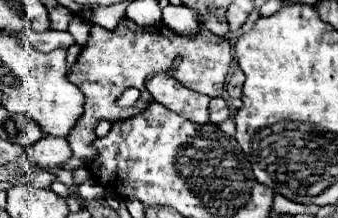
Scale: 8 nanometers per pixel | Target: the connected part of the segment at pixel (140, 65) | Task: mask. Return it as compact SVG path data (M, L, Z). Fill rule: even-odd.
M123 20L119 28L113 32L107 32L105 28L93 24L91 28L91 38L87 46L83 46L81 56L73 64L71 72L67 74L69 82L75 84L83 96L83 114L79 116L77 124L69 132L67 140L73 148L73 160L65 164L67 170L75 168L87 168L89 160L93 160L93 150L91 142L97 138L95 136L95 126L97 120L107 118L107 120L123 120L133 114L137 114L145 102L147 102L147 90L145 90L145 78L147 75L156 75L167 68L174 70L174 78L183 86L207 96L223 96L225 92L225 78L229 74L233 62L233 50L231 44L225 38L219 38L215 34L201 32L201 40L189 40L189 36L177 36L175 32L169 32L165 24L157 24L157 28L145 28L137 26L131 20ZM181 58L181 64L174 68L173 60ZM127 88L139 88L143 92L141 100L135 104L135 108L121 110L115 106L115 98L123 94Z

